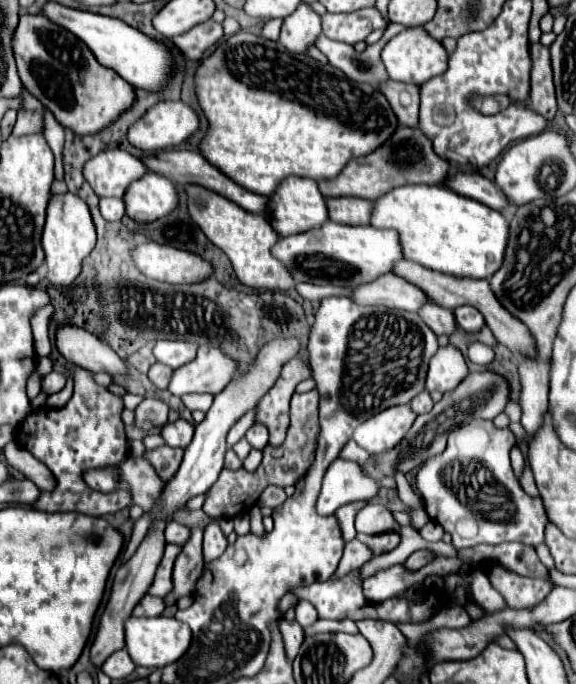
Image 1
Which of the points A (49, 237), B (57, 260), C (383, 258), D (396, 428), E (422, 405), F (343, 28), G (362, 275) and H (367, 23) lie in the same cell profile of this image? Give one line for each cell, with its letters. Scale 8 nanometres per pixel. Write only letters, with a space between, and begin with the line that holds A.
A B
C G
D
E
F H

